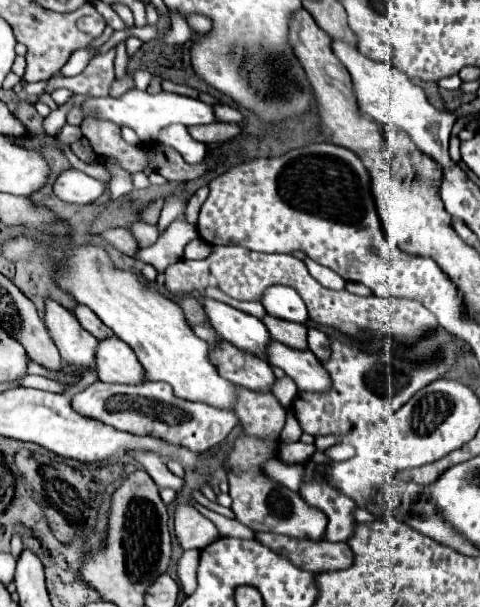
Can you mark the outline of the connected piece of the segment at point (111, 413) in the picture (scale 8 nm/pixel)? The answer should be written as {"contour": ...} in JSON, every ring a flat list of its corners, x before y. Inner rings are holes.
{"contour":[[101,380,93,382,83,392,71,398,73,410,81,416,101,420,117,430,133,432,139,436,161,436,173,444,185,444,193,452,207,452,215,444,227,438,227,434,239,424,235,412,221,412,219,408,181,400,173,394,173,388,165,382,143,382,141,386,121,386,105,384]]}

